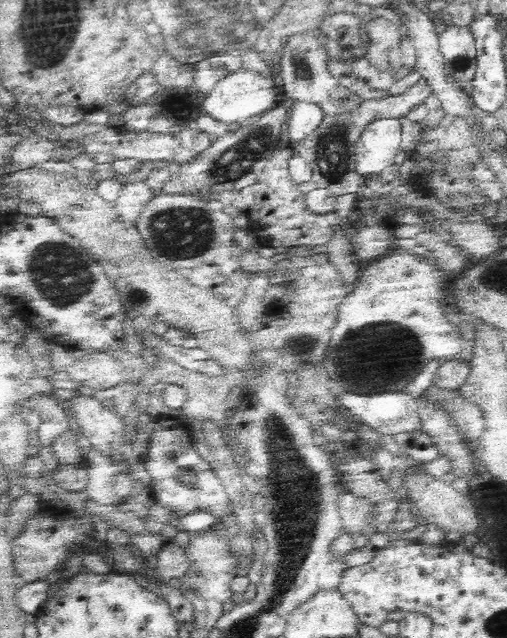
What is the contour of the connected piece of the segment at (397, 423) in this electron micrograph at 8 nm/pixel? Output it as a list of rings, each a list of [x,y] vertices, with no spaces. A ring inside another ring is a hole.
[[[347,391],[336,398],[349,416],[356,416],[372,429],[378,430],[382,425],[390,427],[390,436],[423,429],[416,398],[410,394],[393,391],[358,395]]]

